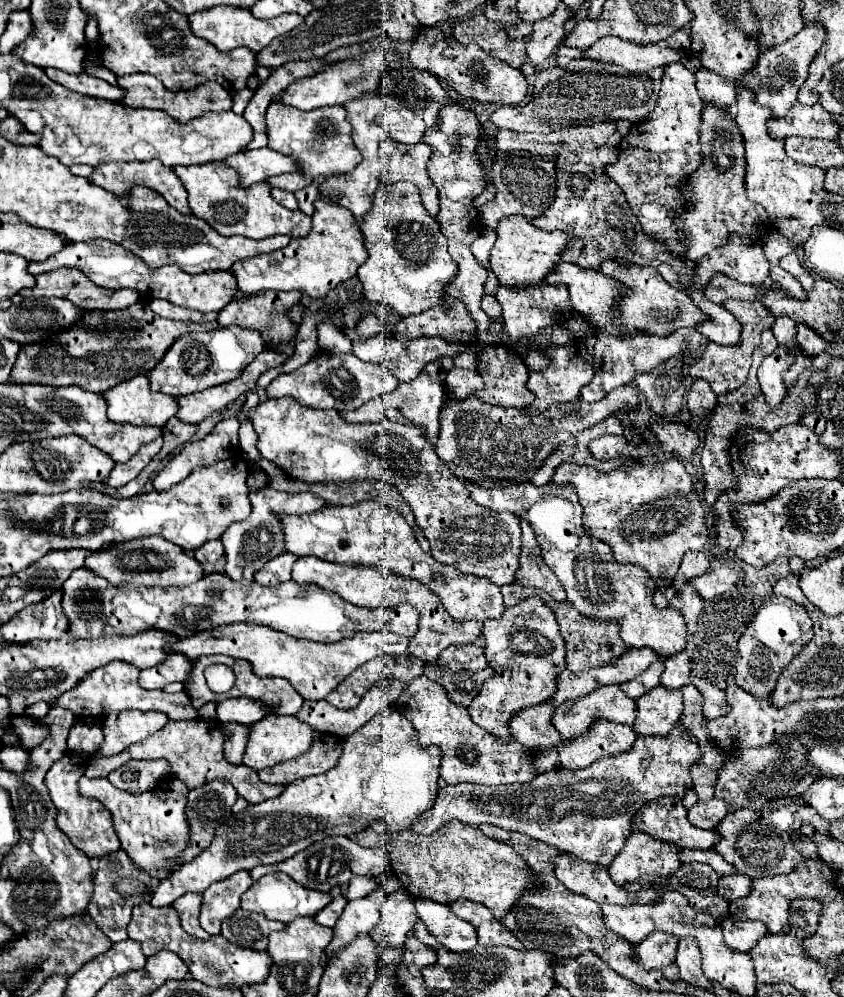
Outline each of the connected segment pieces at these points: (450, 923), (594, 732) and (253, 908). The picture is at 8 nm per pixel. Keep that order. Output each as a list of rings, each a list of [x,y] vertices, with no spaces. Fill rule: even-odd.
[[[415,900],[417,916],[425,922],[427,930],[451,952],[469,952],[477,946],[475,928],[453,916],[447,904],[437,904],[433,900]]]
[[[597,720],[585,736],[577,736],[577,740],[569,740],[569,744],[559,744],[559,762],[565,768],[577,770],[593,764],[599,758],[629,750],[635,742],[637,734],[631,726],[613,724],[609,720]]]
[[[269,874],[263,876],[261,880],[253,882],[251,888],[241,896],[241,908],[249,910],[249,912],[259,912],[263,916],[267,916],[269,920],[279,920],[279,922],[291,922],[297,916],[315,916],[317,912],[321,912],[321,908],[325,908],[325,904],[329,904],[329,900],[333,900],[331,896],[327,896],[325,892],[317,892],[317,890],[309,890],[303,888],[301,884],[297,884],[295,880],[291,880],[285,874]]]

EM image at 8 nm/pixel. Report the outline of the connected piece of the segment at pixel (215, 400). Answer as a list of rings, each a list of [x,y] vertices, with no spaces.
[[[265,350],[261,352],[261,356],[257,356],[257,360],[253,360],[253,364],[249,364],[249,368],[245,368],[245,372],[241,372],[237,380],[219,384],[217,388],[207,388],[205,392],[193,392],[193,396],[177,396],[175,398],[177,418],[185,420],[187,424],[203,422],[203,418],[207,418],[215,410],[223,410],[227,404],[237,400],[241,394],[253,390],[259,374],[283,364],[285,360],[287,356],[273,352],[273,350]]]

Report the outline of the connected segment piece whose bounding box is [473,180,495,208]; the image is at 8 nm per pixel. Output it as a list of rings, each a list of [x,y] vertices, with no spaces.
[[[485,180],[485,188],[483,188],[483,192],[473,200],[473,206],[479,208],[479,206],[487,204],[489,200],[493,200],[493,196],[495,196],[495,186],[493,186],[489,180]]]

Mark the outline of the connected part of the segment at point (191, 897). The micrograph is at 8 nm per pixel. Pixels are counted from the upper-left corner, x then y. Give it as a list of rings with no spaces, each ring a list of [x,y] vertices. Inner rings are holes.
[[[185,894],[173,902],[173,908],[179,912],[183,930],[199,940],[209,940],[211,936],[199,924],[199,908],[201,908],[201,894]]]

